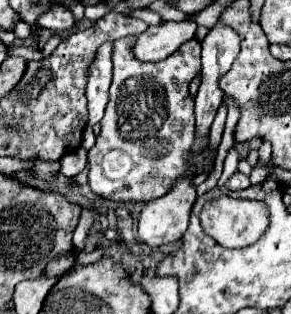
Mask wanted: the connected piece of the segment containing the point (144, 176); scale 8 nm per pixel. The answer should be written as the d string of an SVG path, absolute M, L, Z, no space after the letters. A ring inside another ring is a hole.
M123 37L115 41L113 45L113 83L109 89L109 105L105 109L105 117L101 119L101 135L97 137L95 147L89 151L89 187L95 195L101 195L111 201L119 203L135 203L135 201L149 201L165 195L179 175L183 175L189 167L195 167L197 173L203 171L203 159L207 157L209 149L203 151L203 155L193 155L189 151L189 145L195 141L195 117L193 117L193 99L189 95L189 83L199 75L199 53L201 45L199 41L187 41L183 43L171 57L157 61L157 63L143 63L133 57L129 51L133 47L135 37ZM111 149L119 149L131 155L133 169L127 177L111 181L103 175L101 159Z

